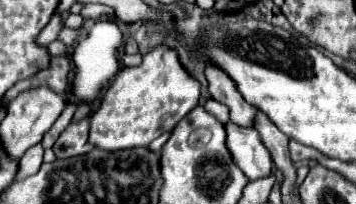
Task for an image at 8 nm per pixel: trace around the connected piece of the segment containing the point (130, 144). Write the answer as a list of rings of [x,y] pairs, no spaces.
[[[165,45],[143,57],[139,67],[125,67],[91,115],[89,143],[103,151],[147,147],[155,137],[171,133],[173,127],[199,103],[201,85],[179,63],[177,53]]]

